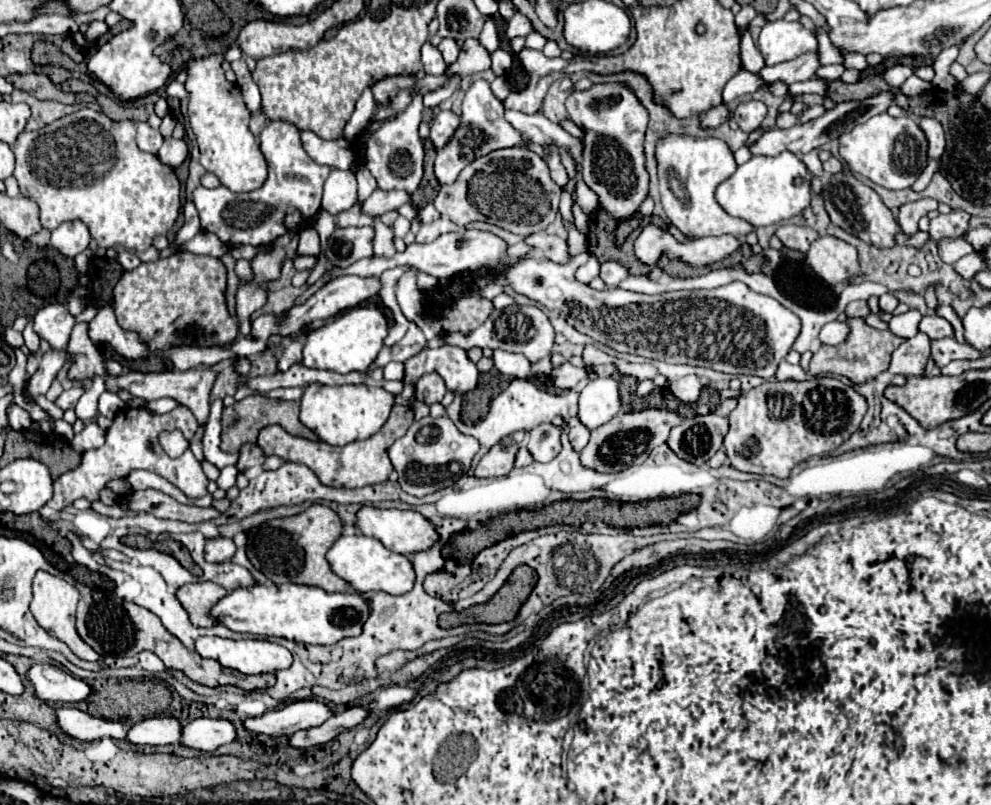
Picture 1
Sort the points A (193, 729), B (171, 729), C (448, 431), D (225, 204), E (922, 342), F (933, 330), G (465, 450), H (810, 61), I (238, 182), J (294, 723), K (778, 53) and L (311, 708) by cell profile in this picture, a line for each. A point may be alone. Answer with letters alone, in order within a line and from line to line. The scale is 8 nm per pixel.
A
B
C G
D
E
F
H
I
J L
K

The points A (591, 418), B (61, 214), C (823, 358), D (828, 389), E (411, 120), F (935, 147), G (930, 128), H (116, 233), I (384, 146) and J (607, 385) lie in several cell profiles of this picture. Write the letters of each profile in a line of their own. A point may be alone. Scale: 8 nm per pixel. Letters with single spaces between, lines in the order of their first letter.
A J
B H
C
D
E I
F G

